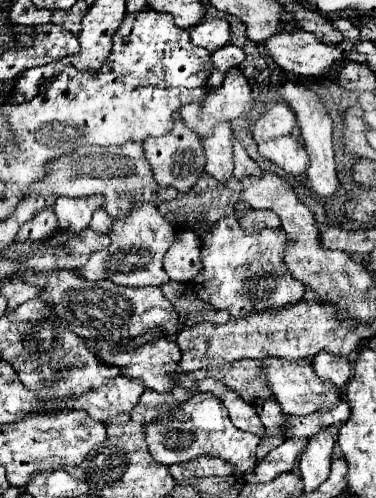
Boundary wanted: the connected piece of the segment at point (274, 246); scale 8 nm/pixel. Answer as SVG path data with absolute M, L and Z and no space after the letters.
M234 214L224 216L202 234L202 272L190 282L200 300L216 310L228 310L234 318L242 318L256 310L278 308L294 304L304 296L304 284L288 272L282 252L286 248L286 234L282 228L266 228L254 234L240 230Z

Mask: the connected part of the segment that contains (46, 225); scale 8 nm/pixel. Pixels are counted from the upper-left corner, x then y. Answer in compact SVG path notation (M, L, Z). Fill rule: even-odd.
M44 208L40 214L36 214L32 220L28 220L20 232L16 234L14 242L34 242L42 240L50 234L58 232L58 220L50 208Z

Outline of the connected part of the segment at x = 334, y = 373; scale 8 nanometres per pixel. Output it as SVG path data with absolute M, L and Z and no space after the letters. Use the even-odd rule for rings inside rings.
M320 352L314 360L312 360L314 372L324 378L330 380L334 386L342 388L348 384L350 376L352 376L352 364L346 356L334 356L330 352Z

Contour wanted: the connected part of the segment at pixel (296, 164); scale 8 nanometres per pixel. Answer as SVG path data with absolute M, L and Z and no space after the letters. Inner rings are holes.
M280 136L276 140L264 140L258 144L260 156L272 160L280 168L284 168L288 174L304 174L308 170L308 154L304 152L302 142L294 136Z

